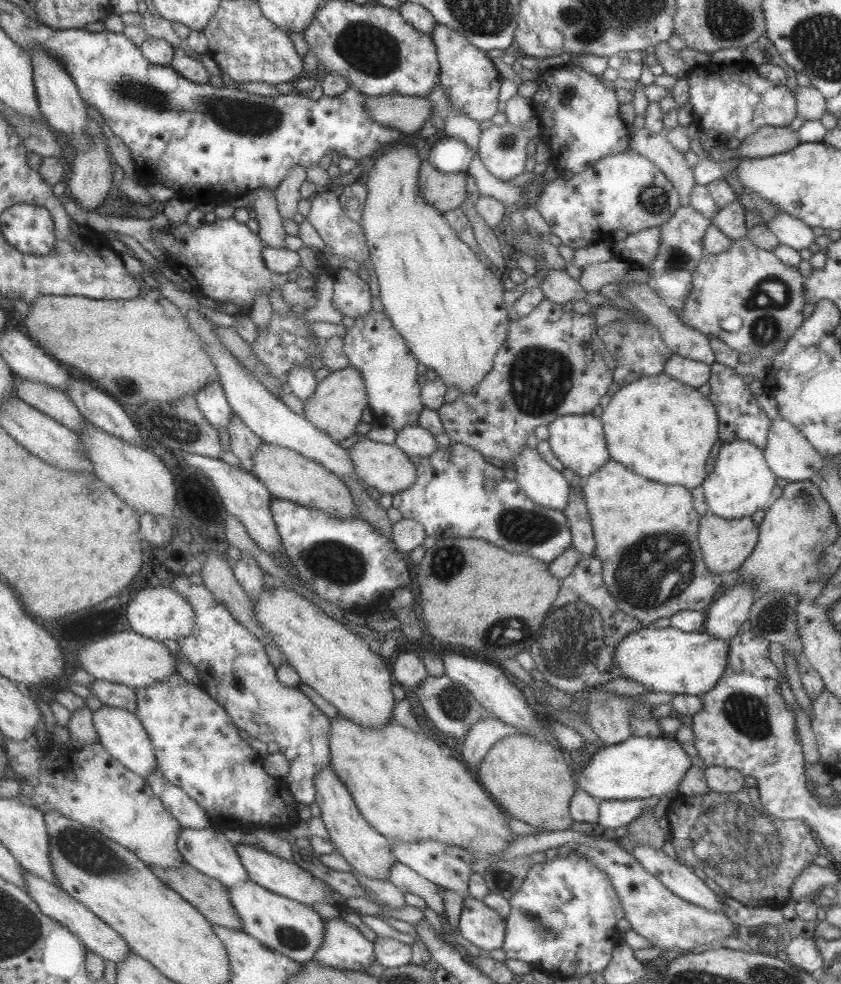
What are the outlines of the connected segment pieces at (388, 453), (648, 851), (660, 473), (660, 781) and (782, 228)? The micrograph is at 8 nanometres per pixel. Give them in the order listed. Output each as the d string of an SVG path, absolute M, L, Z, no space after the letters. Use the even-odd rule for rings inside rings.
M366 436L349 446L347 453L354 465L355 473L363 480L363 484L366 487L373 486L382 494L396 494L408 488L416 480L416 465L409 459L410 456L400 450L395 443L376 442Z
M636 845L632 854L640 865L669 888L676 896L698 906L725 914L719 895L714 893L697 874L686 865L666 855L662 849Z
M662 372L653 377L642 377L624 386L603 408L600 416L611 459L651 481L685 486L688 489L701 486L708 472L706 460L713 444L720 438L719 418L716 407L708 396L698 392Z
M630 735L626 740L623 740L622 742L619 742L618 744L613 745L604 745L604 747L596 748L596 751L590 758L589 762L583 766L580 770L577 770L576 776L577 776L577 782L578 786L580 788L583 788L584 792L587 792L588 794L591 794L592 796L597 796L601 800L634 800L634 799L646 799L650 797L658 797L661 798L663 794L666 794L667 792L670 792L671 790L677 789L676 794L679 794L679 784L681 783L681 780L683 779L684 774L686 774L686 771L690 770L691 768L691 762L690 757L686 754L684 749L682 749L682 745L680 745L680 742L678 742L676 739L673 739L672 736L658 736L658 737L643 737L643 736L636 736L636 735Z
M786 212L777 214L768 222L768 226L772 234L778 238L778 242L794 250L809 249L810 245L816 241L811 226Z

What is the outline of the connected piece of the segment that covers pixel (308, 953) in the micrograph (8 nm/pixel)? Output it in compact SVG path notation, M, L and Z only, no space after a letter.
M250 879L227 887L227 891L231 905L242 921L242 931L270 947L270 950L299 963L313 958L322 944L326 920L312 906L274 894Z

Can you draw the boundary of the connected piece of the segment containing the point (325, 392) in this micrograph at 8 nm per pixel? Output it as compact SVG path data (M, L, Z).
M353 366L332 371L324 380L320 380L316 390L305 401L304 416L318 430L325 432L336 441L346 440L357 433L356 426L362 422L362 410L368 405L366 385L362 373Z

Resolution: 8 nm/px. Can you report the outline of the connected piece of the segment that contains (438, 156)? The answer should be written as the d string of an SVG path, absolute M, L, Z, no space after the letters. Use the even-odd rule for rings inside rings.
M455 137L442 138L448 140L448 146L436 146L432 164L434 168L442 173L464 173L468 175L470 162L474 158L474 150Z

